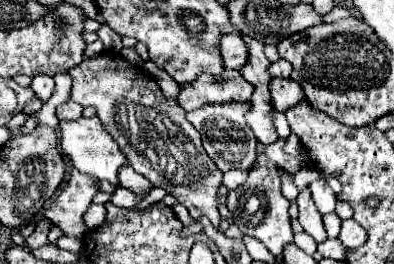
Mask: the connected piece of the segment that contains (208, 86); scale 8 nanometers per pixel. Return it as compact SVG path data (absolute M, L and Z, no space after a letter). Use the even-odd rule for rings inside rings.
M226 69L222 77L210 77L200 75L190 85L180 87L178 103L186 109L198 109L206 103L218 103L218 101L248 101L254 93L254 87L242 77L236 69Z

